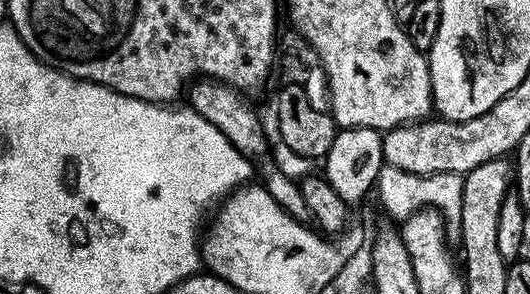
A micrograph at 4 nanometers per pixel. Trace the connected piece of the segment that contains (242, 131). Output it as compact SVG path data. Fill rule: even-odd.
M203 78L193 81L186 92L186 100L189 107L196 111L199 118L206 119L210 124L216 124L224 136L228 136L230 143L235 146L242 155L250 159L255 167L262 169L264 185L270 195L280 204L282 209L292 217L299 220L310 218L310 208L306 205L302 195L301 185L297 181L293 182L276 163L270 159L270 146L266 143L266 138L262 135L262 122L257 114L247 106L241 99L243 98L233 87L226 83L218 82L213 78Z

